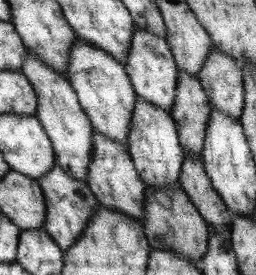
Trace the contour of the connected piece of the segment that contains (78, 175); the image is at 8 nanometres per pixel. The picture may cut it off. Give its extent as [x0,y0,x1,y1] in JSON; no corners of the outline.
[20,50,94,181]

